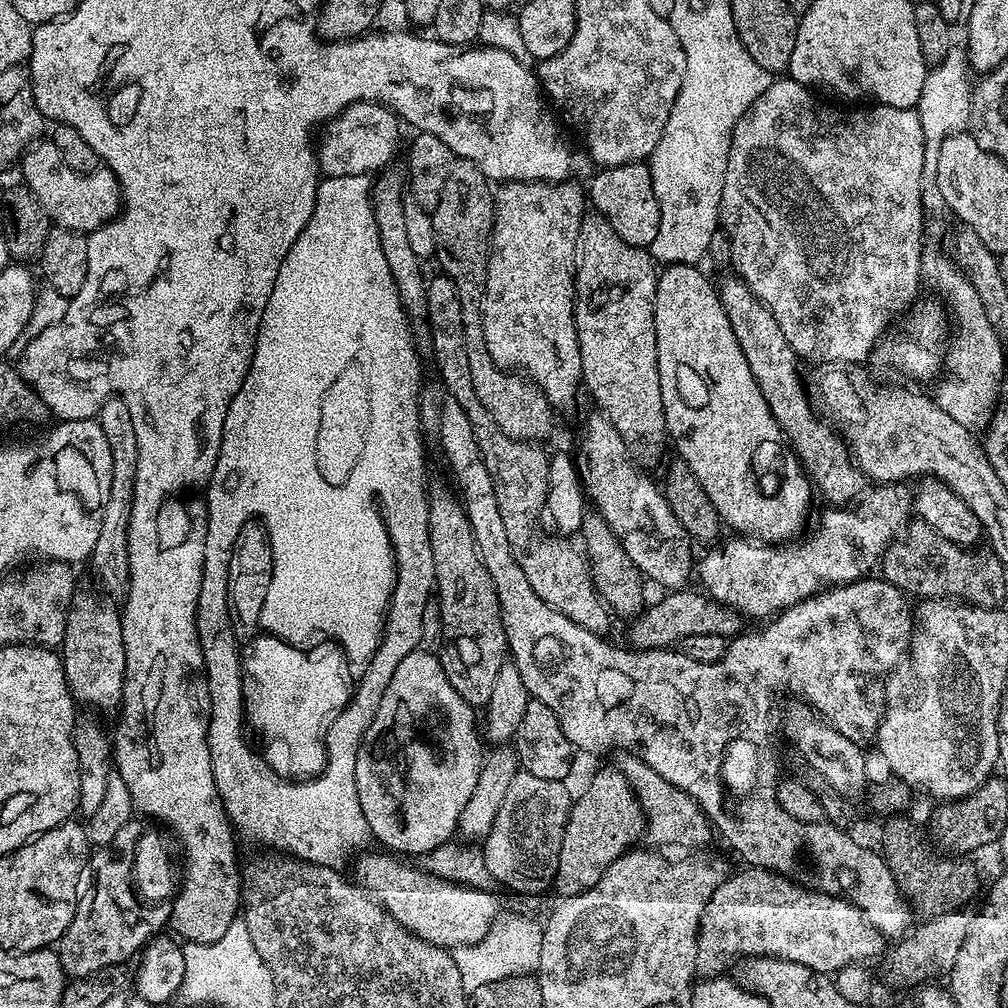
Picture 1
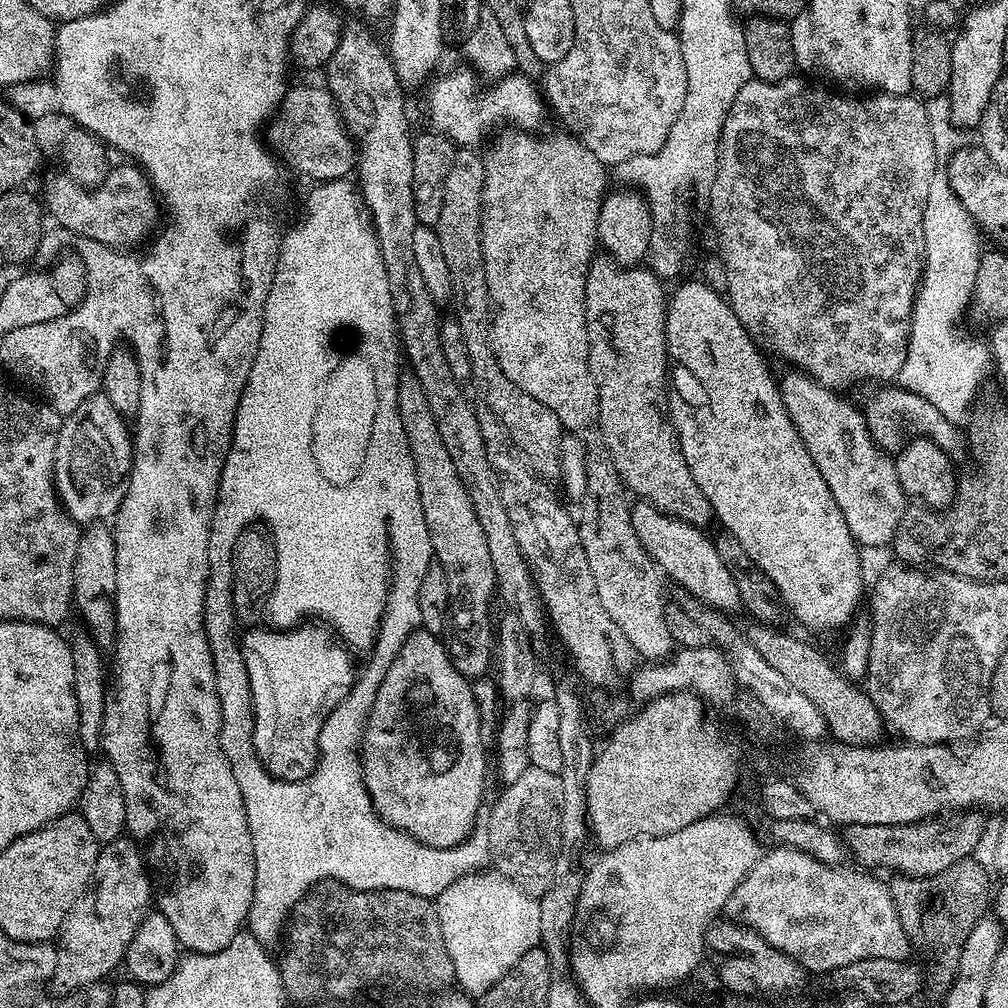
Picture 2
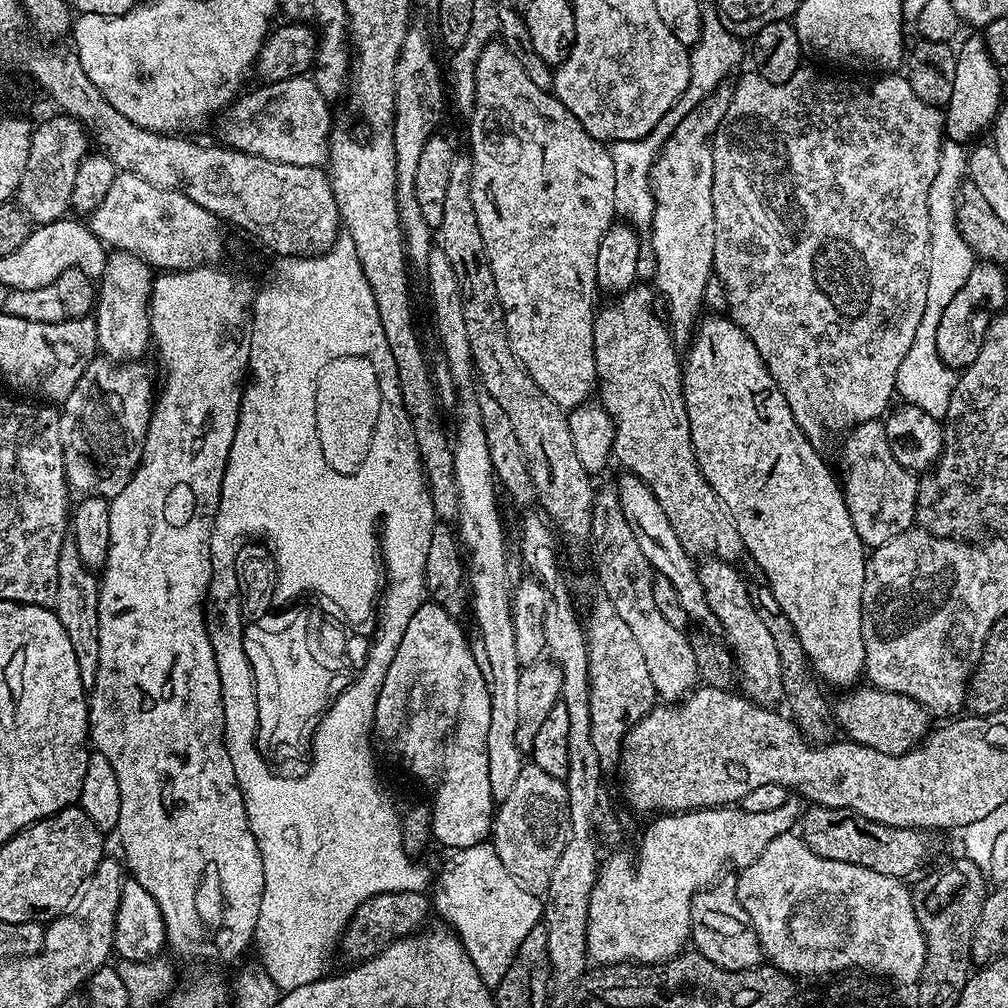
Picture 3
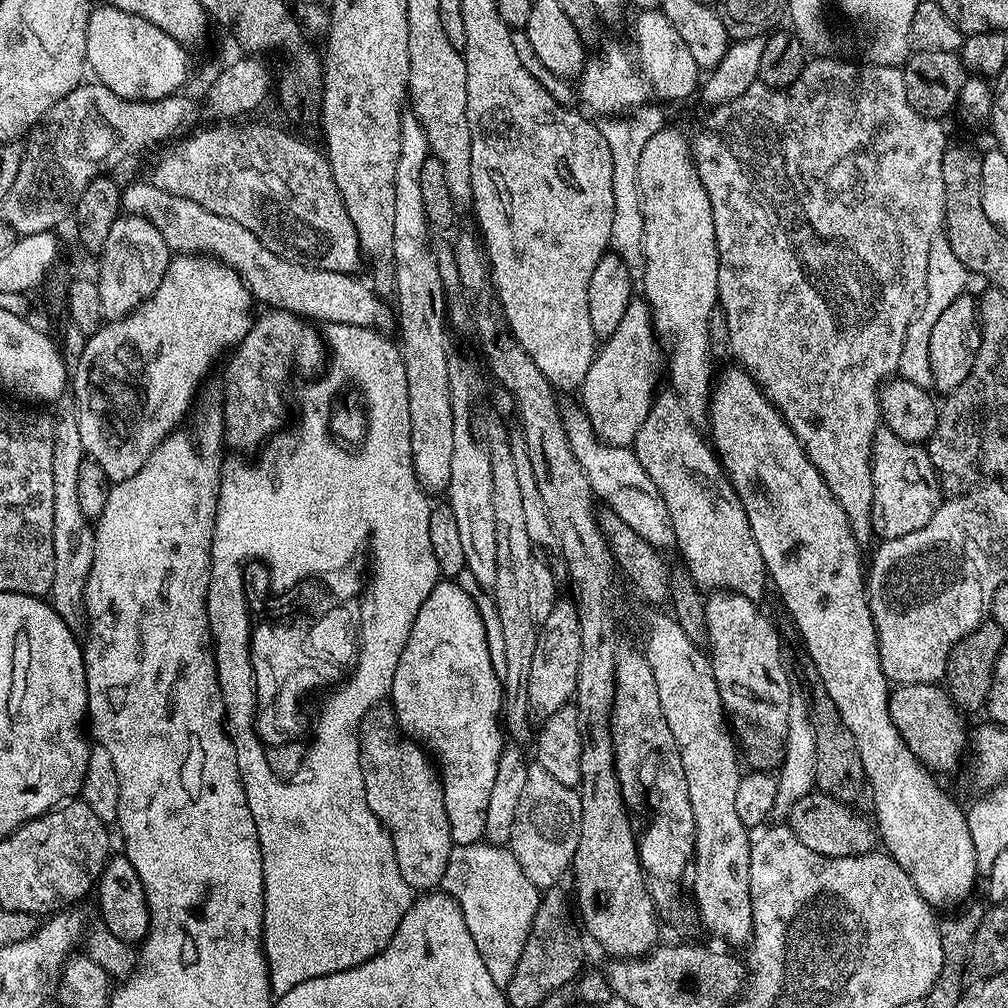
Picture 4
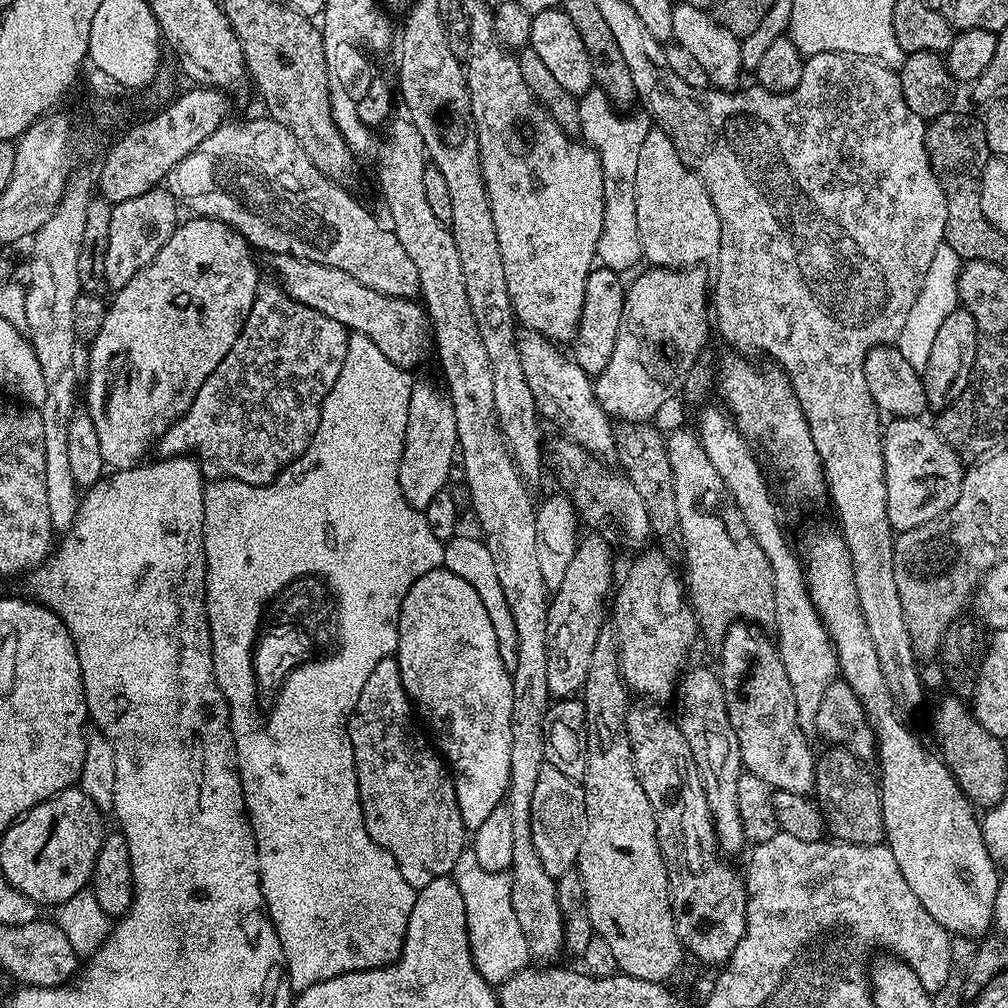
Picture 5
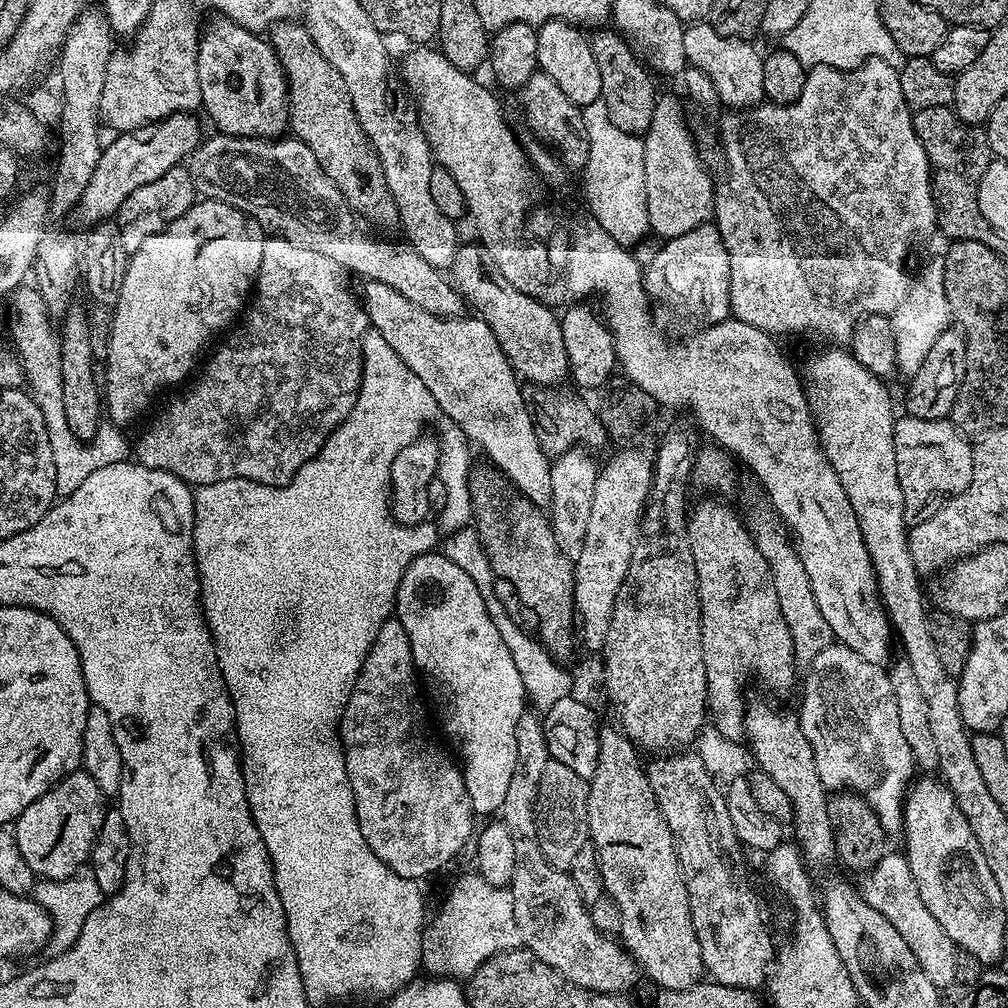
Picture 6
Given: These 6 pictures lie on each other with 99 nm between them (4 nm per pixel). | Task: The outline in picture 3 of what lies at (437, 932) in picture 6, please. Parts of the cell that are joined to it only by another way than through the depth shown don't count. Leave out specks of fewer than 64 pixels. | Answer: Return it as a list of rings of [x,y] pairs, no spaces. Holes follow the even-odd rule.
[[[485,842],[457,848],[452,856],[440,868],[440,877],[435,877],[436,893],[431,893],[430,900],[434,905],[434,912],[444,916],[443,923],[450,926],[456,937],[462,942],[470,962],[474,962],[474,970],[482,978],[487,988],[495,989],[502,978],[506,978],[506,970],[510,970],[510,962],[514,962],[514,954],[518,954],[518,946],[522,946],[522,938],[534,930],[536,924],[542,920],[542,900],[537,893],[526,890],[502,866],[502,858],[492,849],[491,843]]]

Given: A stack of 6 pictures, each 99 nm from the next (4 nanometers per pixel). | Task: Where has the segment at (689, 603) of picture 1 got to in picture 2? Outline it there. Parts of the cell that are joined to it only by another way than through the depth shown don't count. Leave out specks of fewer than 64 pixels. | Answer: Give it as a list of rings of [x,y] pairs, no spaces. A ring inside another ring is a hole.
[[[752,622],[749,625],[749,628],[746,628],[746,635],[748,641],[754,646],[754,650],[758,650],[758,654],[762,654],[762,658],[766,658],[766,662],[770,662],[770,666],[774,666],[774,670],[779,670],[805,698],[810,698],[810,702],[814,702],[814,706],[818,706],[818,710],[828,727],[828,732],[835,741],[841,744],[859,744],[861,746],[872,746],[879,741],[876,739],[883,732],[886,732],[886,721],[863,687],[855,688],[852,685],[855,683],[837,667],[835,669],[814,645],[807,644],[806,641],[799,640],[796,636],[787,636],[786,633],[779,632],[779,627],[776,626],[759,622]]]

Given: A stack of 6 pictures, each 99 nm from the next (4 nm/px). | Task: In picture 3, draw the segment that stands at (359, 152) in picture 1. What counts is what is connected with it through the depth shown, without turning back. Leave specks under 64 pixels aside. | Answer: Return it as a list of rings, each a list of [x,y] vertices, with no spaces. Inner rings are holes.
[[[311,75],[291,76],[282,82],[264,84],[257,92],[249,96],[241,95],[223,112],[215,117],[216,132],[219,143],[229,148],[236,148],[246,154],[261,156],[272,162],[286,162],[290,166],[314,166],[315,168],[328,163],[328,141],[332,139],[334,125],[330,102],[318,90]]]

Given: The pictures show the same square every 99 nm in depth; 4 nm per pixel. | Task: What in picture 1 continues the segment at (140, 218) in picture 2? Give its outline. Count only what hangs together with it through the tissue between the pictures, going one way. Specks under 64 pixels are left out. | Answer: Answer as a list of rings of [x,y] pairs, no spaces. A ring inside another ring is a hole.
[[[44,138],[33,144],[24,153],[18,168],[24,171],[23,183],[32,191],[34,198],[42,202],[53,225],[87,234],[109,224],[122,211],[120,183],[115,174],[103,166],[92,172],[70,170],[58,146],[53,144],[51,139]]]

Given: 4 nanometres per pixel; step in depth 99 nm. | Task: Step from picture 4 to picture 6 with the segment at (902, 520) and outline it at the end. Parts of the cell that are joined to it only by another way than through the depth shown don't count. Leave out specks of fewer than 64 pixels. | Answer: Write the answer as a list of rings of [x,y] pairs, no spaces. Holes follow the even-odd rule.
[[[904,414],[899,417],[894,426],[894,458],[898,466],[898,482],[902,486],[902,506],[904,507],[904,523],[911,526],[926,522],[947,500],[952,500],[962,490],[970,486],[972,477],[972,450],[973,445],[968,444],[969,437],[961,432],[951,419],[927,420],[926,418],[914,418]]]

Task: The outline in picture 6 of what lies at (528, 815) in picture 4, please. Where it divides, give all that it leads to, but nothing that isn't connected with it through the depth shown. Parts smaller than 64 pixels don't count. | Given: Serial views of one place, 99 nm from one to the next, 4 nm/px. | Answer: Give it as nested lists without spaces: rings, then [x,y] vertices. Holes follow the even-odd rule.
[[[549,758],[546,770],[542,770],[540,797],[536,803],[536,841],[540,843],[540,853],[556,868],[568,870],[574,854],[589,840],[588,781],[578,778],[570,766],[562,766],[562,762]]]

